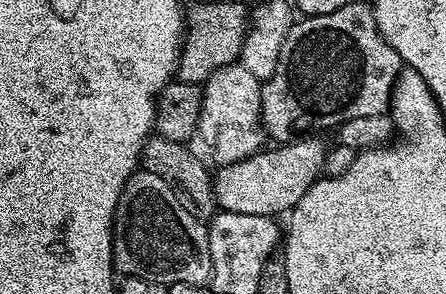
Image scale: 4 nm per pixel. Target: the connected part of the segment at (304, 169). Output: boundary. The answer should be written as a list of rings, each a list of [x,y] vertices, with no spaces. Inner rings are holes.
[[[300,137],[292,142],[272,146],[272,151],[260,149],[249,159],[228,163],[213,175],[215,206],[219,211],[270,215],[289,213],[299,204],[301,197],[324,174],[323,162],[327,147],[319,137]],[[315,138],[315,139],[311,139]]]

